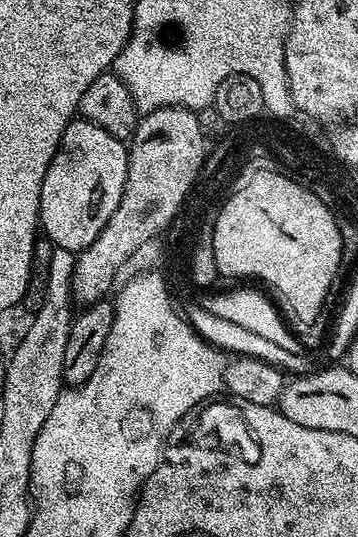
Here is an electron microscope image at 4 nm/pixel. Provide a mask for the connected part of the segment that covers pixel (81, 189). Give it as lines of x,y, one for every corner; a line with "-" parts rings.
77,116
67,124
41,185
40,229
59,250
80,252
103,232
127,184
129,148
111,132

